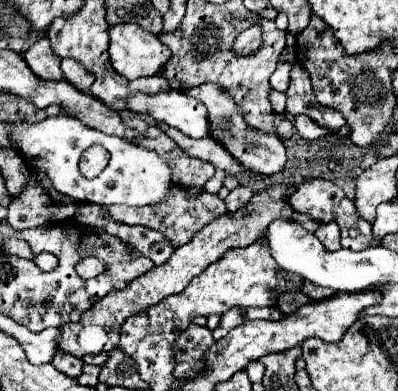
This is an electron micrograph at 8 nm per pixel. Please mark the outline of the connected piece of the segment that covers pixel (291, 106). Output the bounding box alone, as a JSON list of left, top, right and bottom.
[285,64,345,130]

